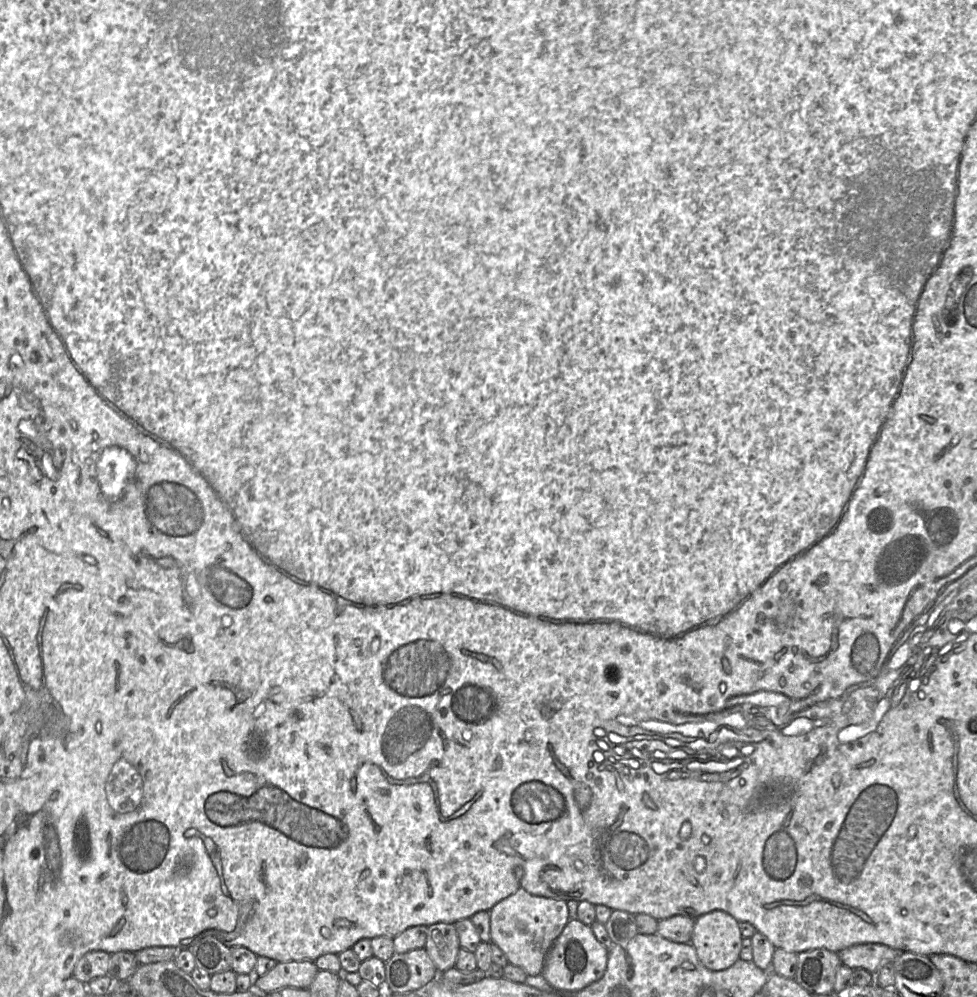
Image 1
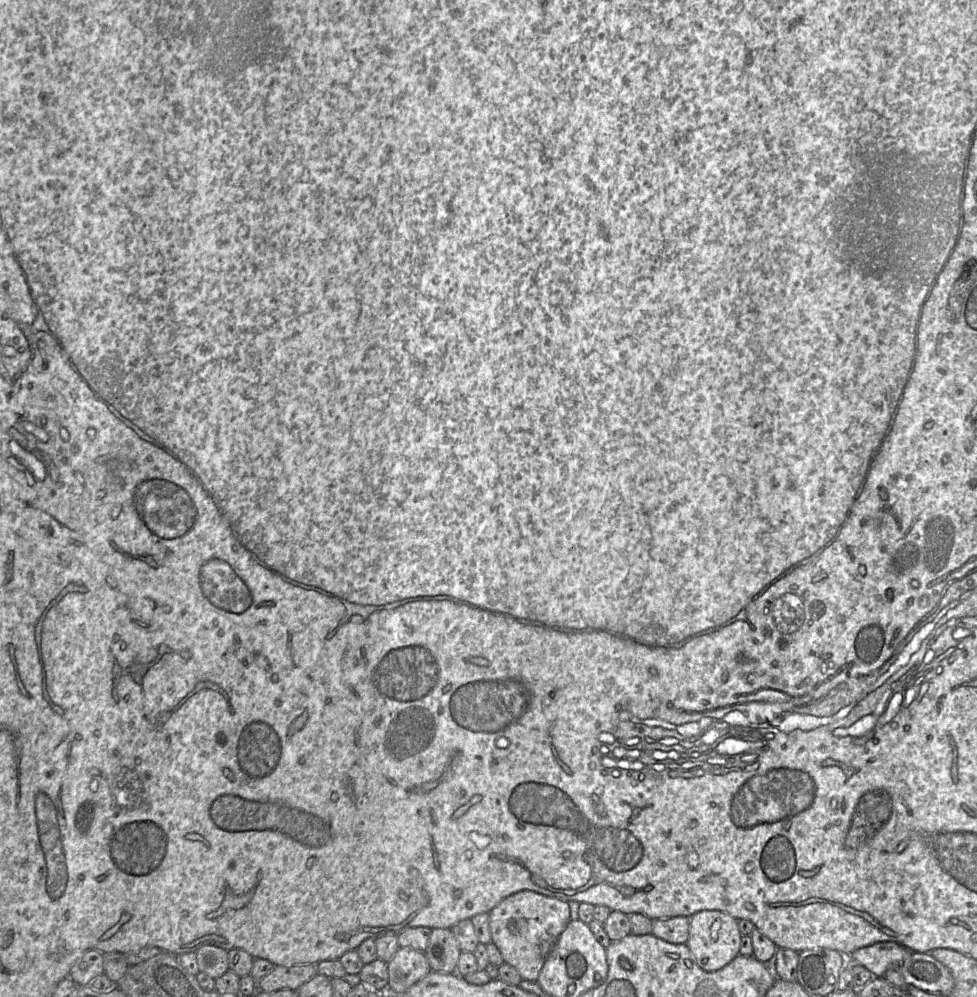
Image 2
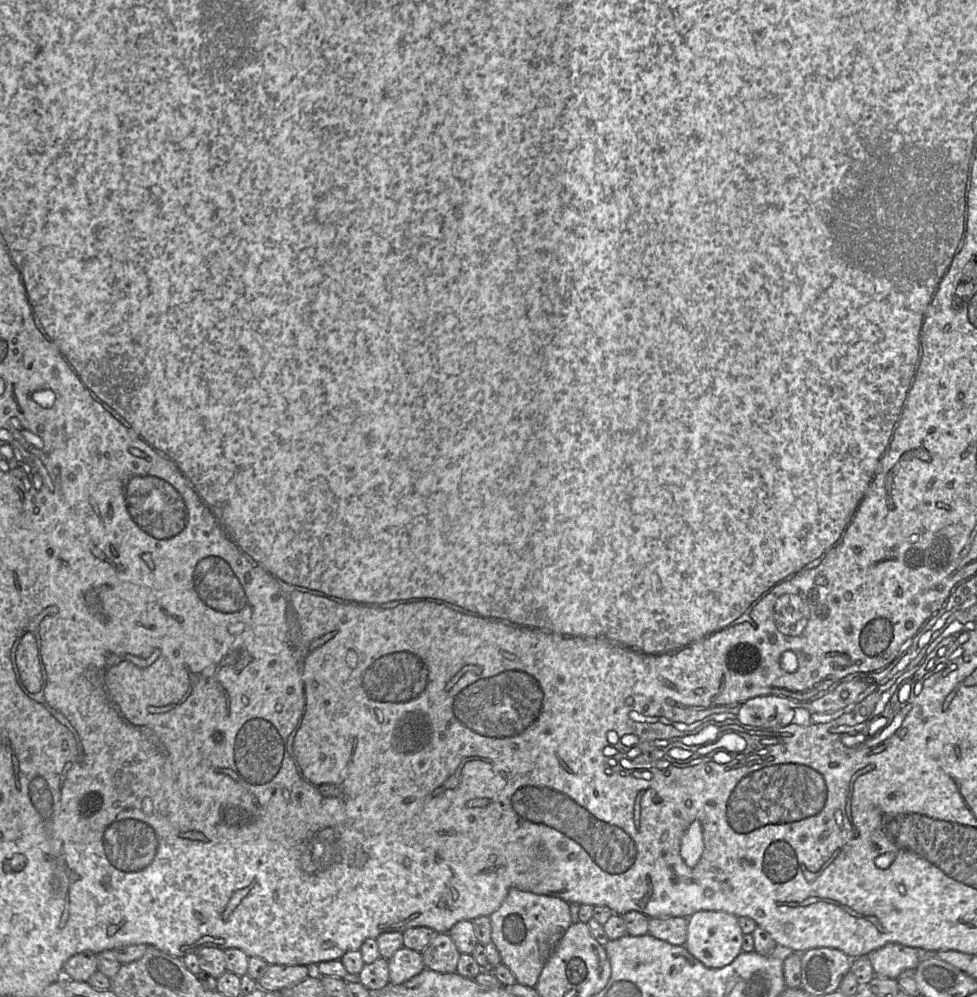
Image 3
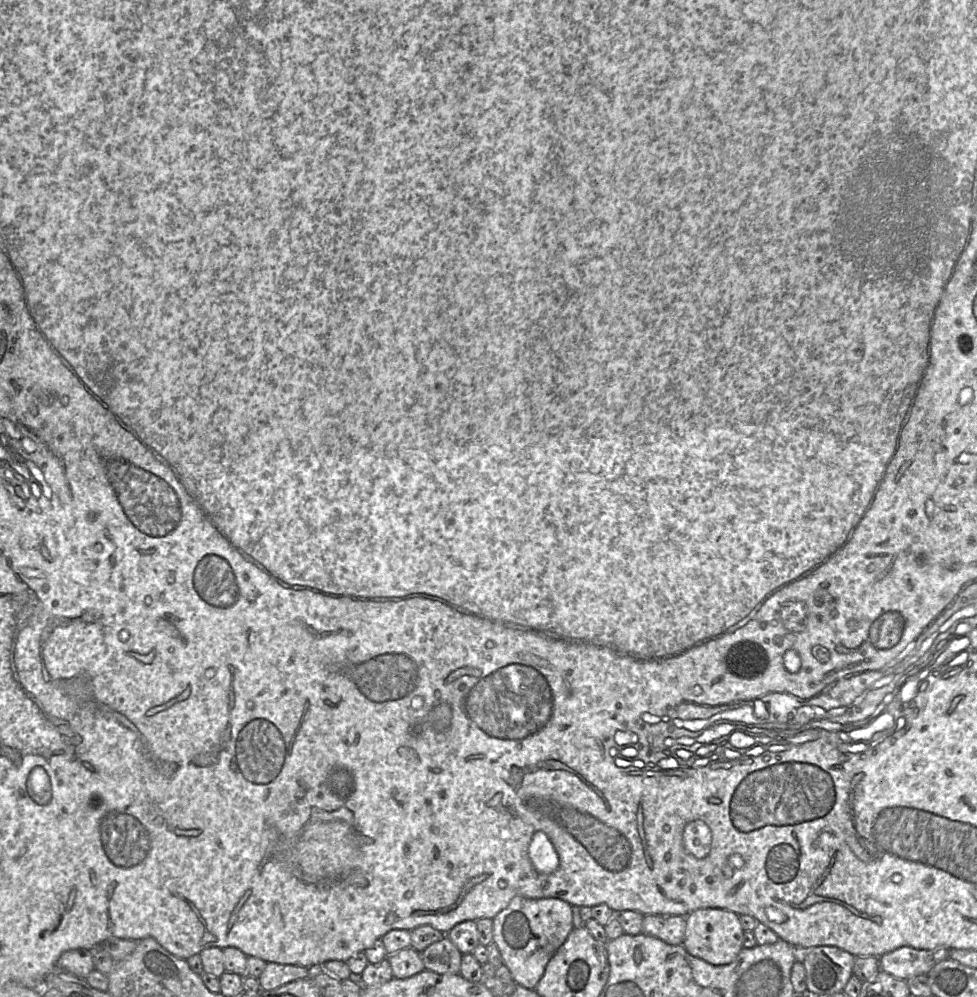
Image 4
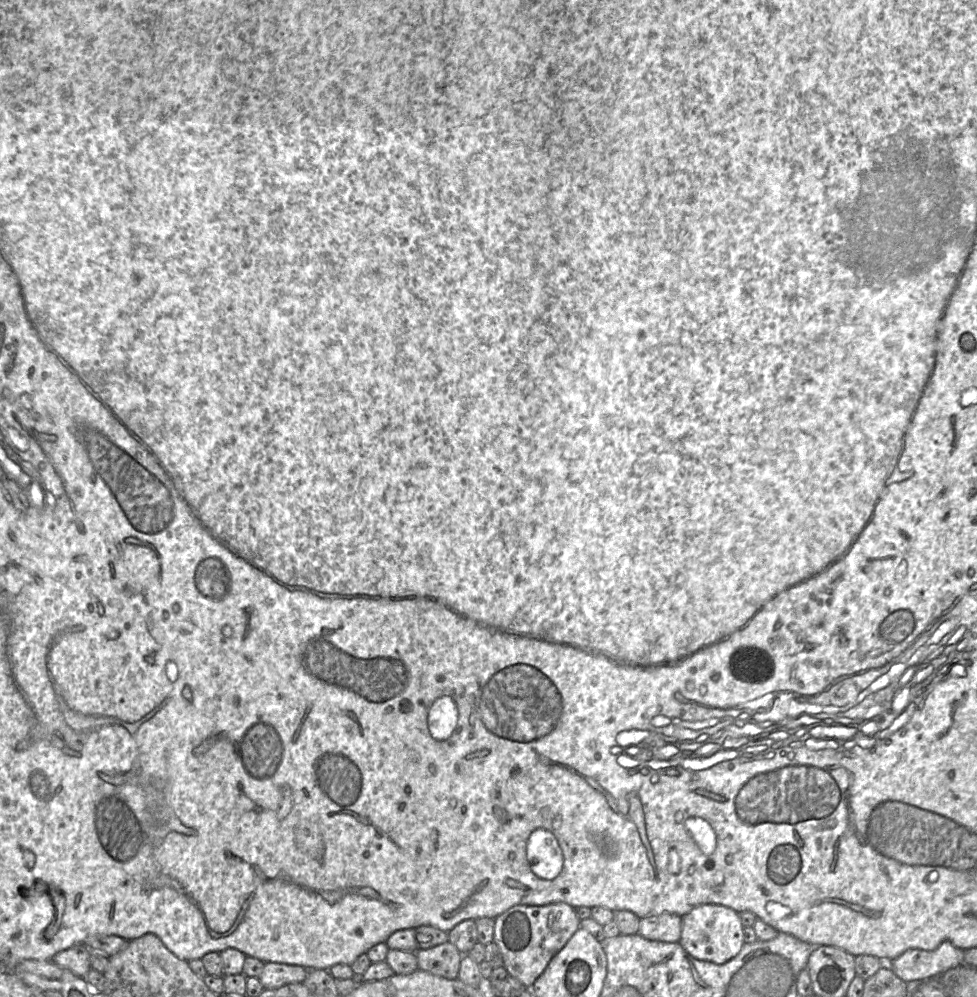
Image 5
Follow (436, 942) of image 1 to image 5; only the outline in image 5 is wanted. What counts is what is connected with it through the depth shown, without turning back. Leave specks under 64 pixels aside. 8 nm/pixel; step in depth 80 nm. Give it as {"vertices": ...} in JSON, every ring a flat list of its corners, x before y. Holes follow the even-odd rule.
{"vertices":[[450,941,414,953,419,969,447,979,458,978,463,954]]}

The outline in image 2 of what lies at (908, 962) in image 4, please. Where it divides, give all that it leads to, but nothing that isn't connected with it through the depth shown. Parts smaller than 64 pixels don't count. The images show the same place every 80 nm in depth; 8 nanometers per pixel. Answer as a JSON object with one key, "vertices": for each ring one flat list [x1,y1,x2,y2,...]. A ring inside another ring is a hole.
{"vertices":[[882,941,882,942,875,943,873,945,865,946,855,950,848,956,848,961,849,963,858,963,863,965,874,975,874,977,884,977,884,974,889,966,893,964,901,964,902,961,906,958,906,956,909,953,919,953,919,952,911,952,907,948,905,948,904,946,896,942]]}

